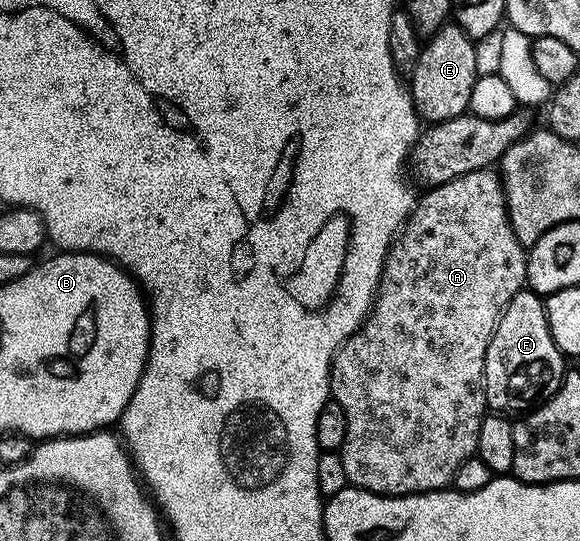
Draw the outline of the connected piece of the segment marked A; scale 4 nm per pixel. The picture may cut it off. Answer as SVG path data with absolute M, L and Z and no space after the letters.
M484 169L459 175L440 187L430 188L427 196L416 202L406 223L395 236L391 248L383 262L383 272L379 278L379 287L375 290L375 302L363 326L343 342L331 361L331 395L334 402L345 409L345 441L341 456L347 474L347 482L363 491L372 491L378 495L420 495L426 491L442 491L455 482L457 469L465 460L472 458L477 449L477 433L481 433L481 421L488 410L487 397L483 394L483 370L487 346L493 337L499 318L507 308L507 303L519 291L524 290L527 282L527 251L517 241L507 216L507 202L503 192L503 180L494 170Z

